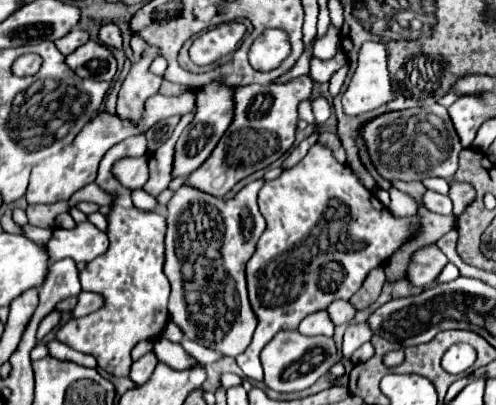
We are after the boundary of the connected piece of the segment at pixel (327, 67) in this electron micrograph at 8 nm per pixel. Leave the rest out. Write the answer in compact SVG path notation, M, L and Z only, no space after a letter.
M336 54L330 60L320 60L320 58L312 58L310 60L310 76L318 82L328 82L330 76L334 72L338 72L342 66L346 64L346 56L344 54Z

